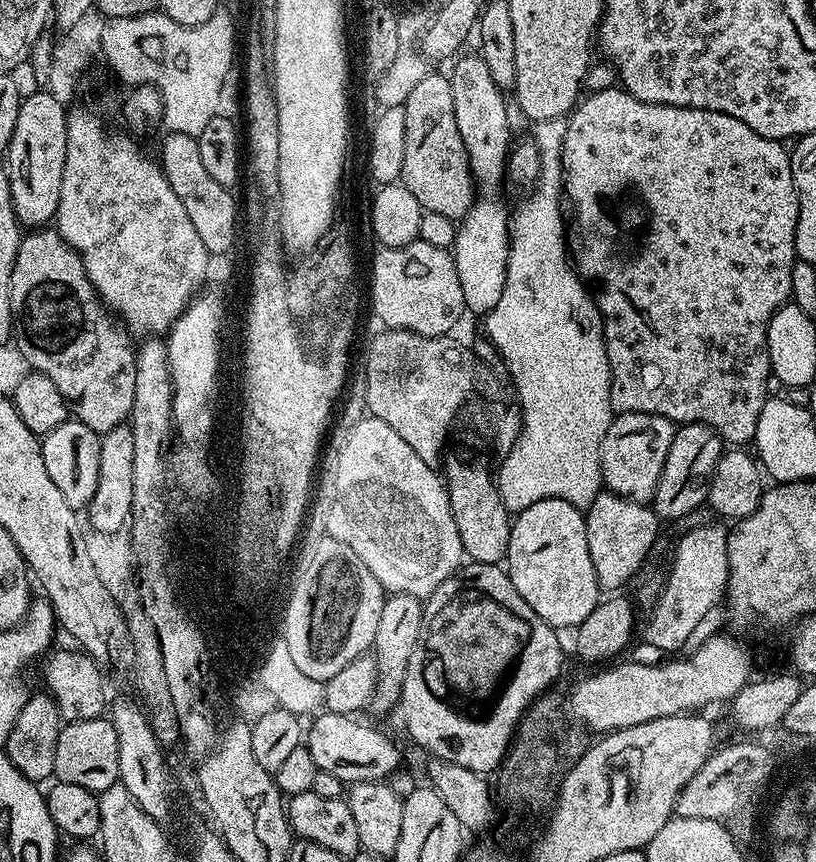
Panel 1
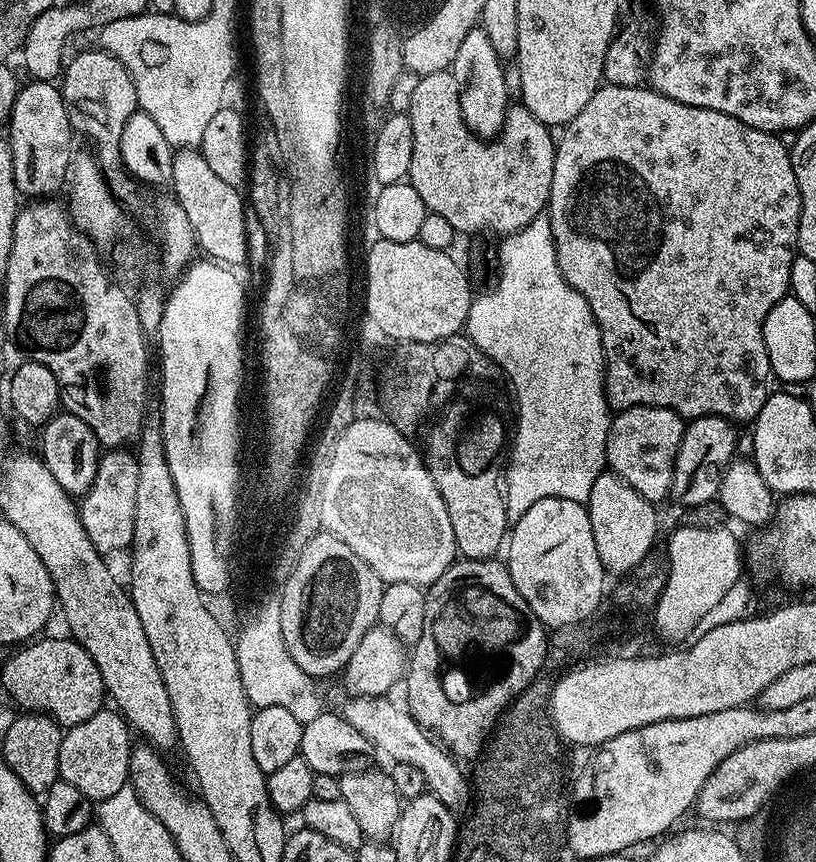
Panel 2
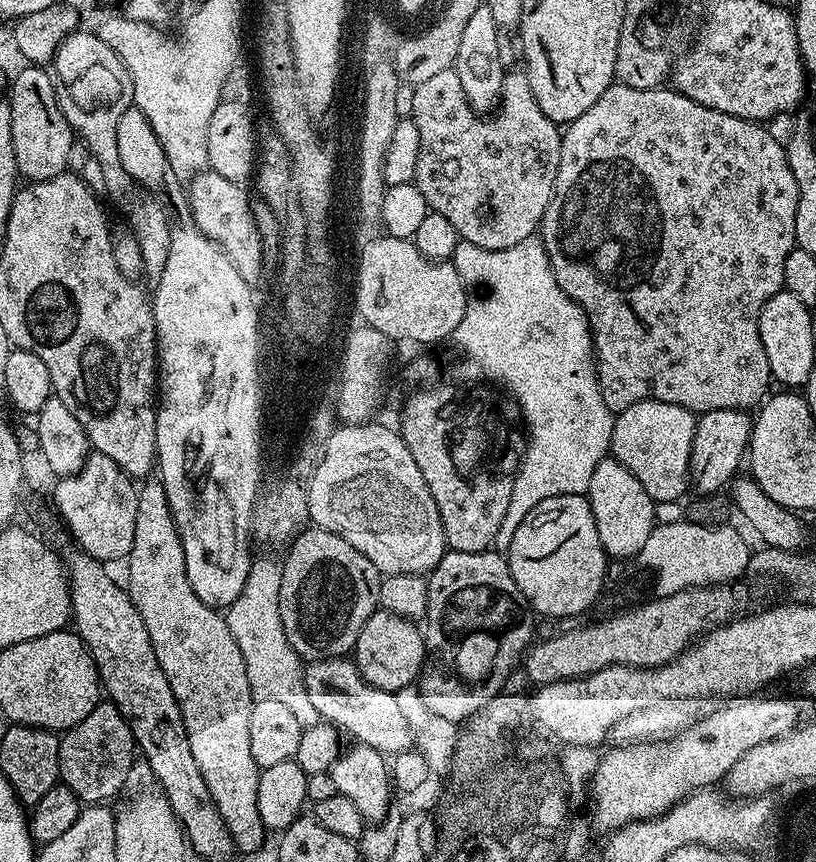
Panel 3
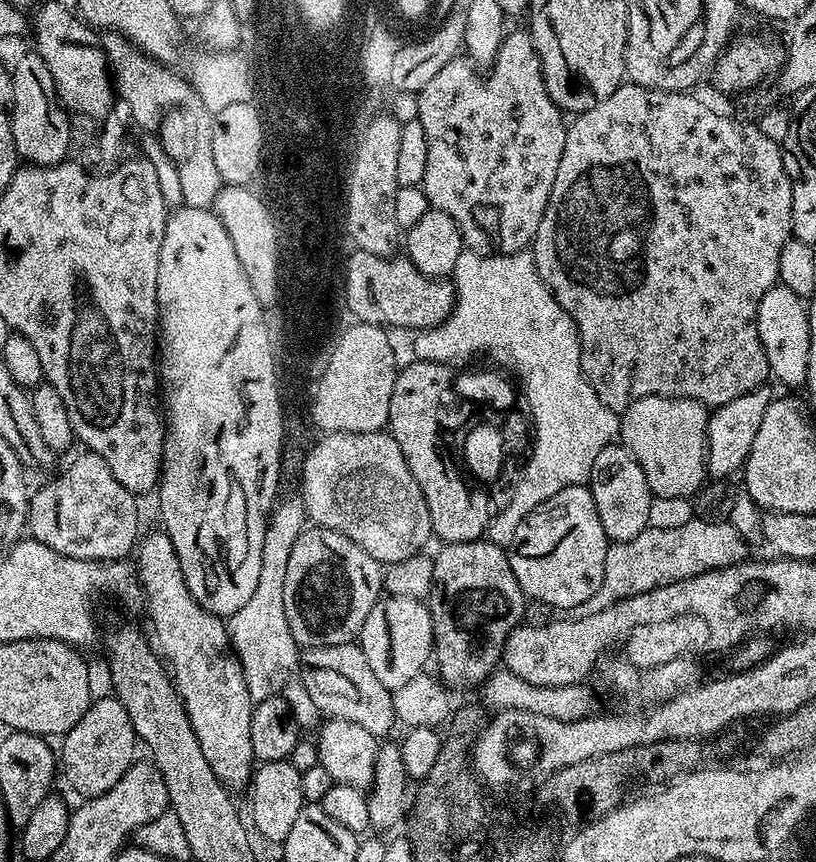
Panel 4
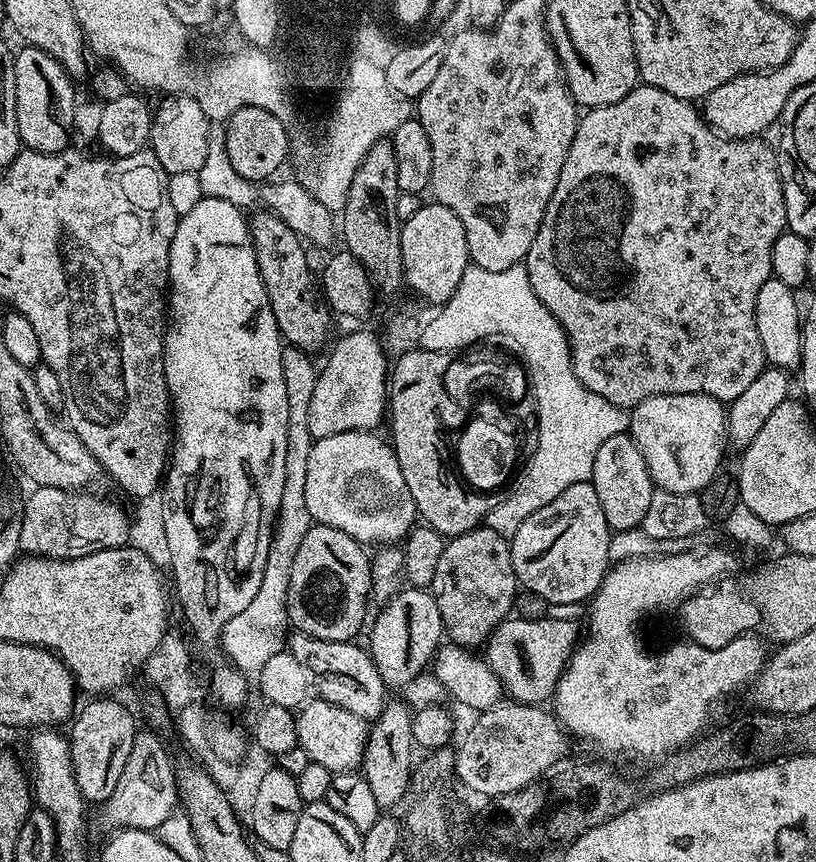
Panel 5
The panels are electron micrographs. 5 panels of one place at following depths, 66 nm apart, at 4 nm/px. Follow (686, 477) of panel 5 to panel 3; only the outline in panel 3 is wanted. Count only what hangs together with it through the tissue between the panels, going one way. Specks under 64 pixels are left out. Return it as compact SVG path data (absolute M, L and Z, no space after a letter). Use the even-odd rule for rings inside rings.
M661 400L634 402L612 421L611 455L642 482L646 494L657 504L676 502L690 488L692 439L696 433L697 413Z

